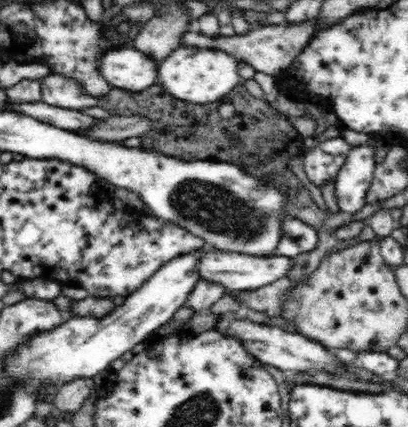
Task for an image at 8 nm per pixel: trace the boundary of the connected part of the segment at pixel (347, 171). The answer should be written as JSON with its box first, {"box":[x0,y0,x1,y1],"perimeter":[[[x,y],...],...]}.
{"box":[334,145,377,213],"perimeter":[[[374,145],[353,146],[334,181],[334,194],[339,211],[357,213],[365,205],[377,163]]]}

